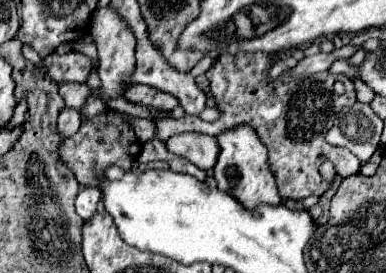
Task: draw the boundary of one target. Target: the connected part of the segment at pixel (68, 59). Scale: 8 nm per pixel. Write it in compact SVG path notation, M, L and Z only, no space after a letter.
M51 53L49 57L43 59L43 65L37 69L41 73L49 75L51 79L55 79L57 83L59 81L85 83L89 73L97 67L99 67L99 61L91 61L89 57L85 57L81 53L65 53L65 55Z

